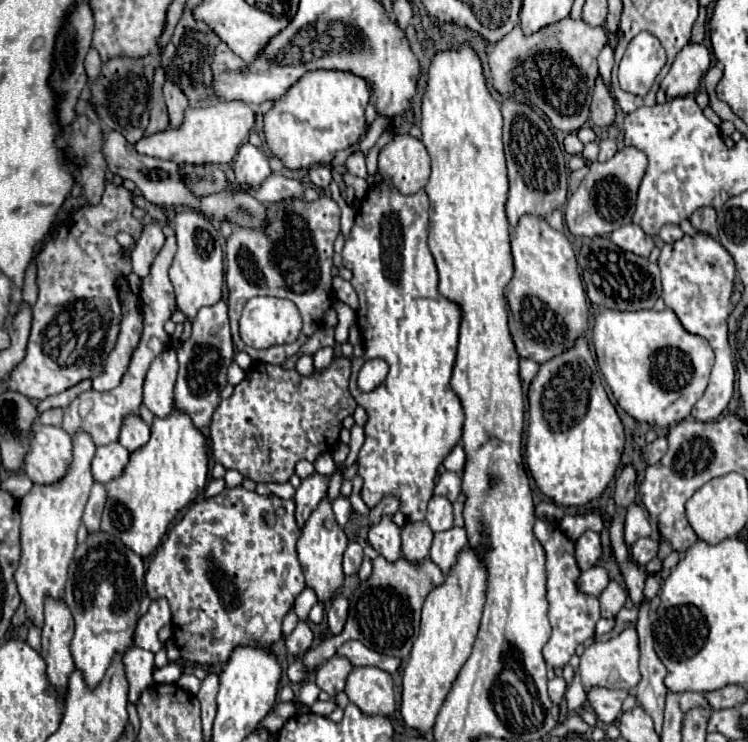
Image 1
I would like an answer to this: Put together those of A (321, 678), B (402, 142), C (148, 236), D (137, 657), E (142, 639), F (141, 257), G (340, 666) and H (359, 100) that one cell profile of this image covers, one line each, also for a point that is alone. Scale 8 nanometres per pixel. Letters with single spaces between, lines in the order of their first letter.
A G
B
C F
D
E
H

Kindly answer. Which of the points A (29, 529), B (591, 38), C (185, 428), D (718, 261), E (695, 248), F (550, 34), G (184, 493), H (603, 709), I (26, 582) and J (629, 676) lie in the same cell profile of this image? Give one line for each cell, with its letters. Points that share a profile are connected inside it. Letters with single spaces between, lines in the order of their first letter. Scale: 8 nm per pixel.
A I
B F
C G
D E
H
J

